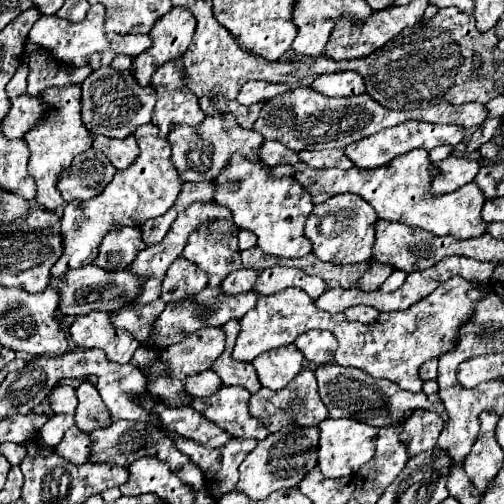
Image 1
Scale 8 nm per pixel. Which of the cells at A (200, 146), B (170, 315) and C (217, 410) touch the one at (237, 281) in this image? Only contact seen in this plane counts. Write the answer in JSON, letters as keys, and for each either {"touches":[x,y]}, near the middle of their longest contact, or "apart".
{"A":"apart","B":{"touches":[233,294]},"C":"apart"}

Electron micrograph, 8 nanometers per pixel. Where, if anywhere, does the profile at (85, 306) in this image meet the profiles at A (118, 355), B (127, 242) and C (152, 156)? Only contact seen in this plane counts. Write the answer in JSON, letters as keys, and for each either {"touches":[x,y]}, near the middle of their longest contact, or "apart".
{"A":{"touches":[91,311]},"B":{"touches":[107,269]},"C":{"touches":[70,269]}}

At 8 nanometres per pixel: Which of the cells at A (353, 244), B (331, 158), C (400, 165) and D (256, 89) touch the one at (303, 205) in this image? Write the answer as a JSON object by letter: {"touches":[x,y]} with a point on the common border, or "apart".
{"A":{"touches":[303,229]},"B":"apart","C":{"touches":[304,188]},"D":"apart"}

